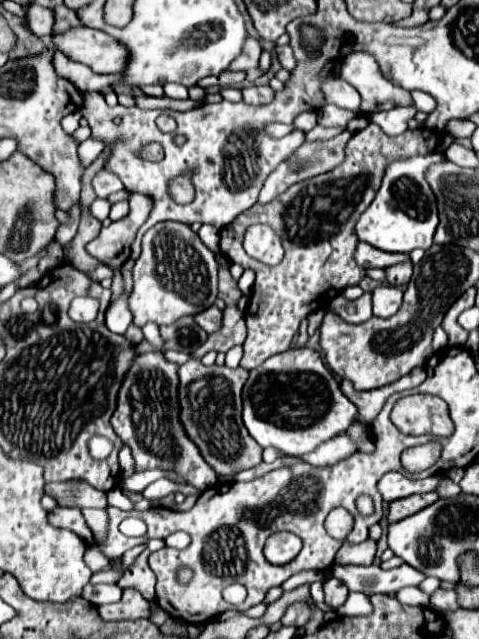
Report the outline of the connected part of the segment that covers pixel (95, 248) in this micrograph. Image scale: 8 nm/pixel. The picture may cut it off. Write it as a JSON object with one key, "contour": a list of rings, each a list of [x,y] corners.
{"contour":[[[130,195],[130,213],[124,219],[102,227],[100,235],[86,245],[86,251],[112,269],[122,267],[130,257],[130,245],[134,241],[134,235],[150,215],[150,209],[152,201],[146,195]]]}

